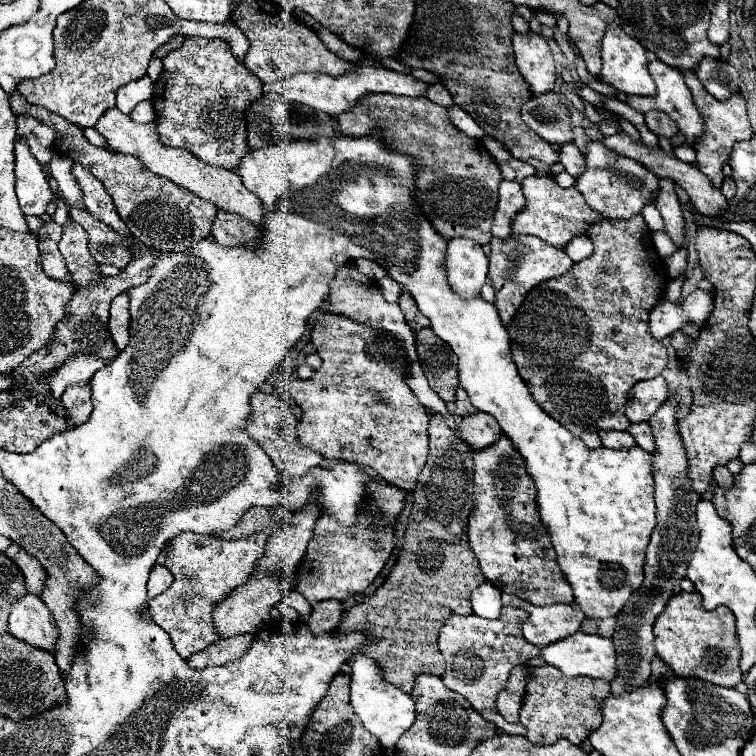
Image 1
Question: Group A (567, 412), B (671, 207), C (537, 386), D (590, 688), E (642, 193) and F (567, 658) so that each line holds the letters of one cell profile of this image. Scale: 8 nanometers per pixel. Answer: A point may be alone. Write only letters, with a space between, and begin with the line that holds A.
A C
B
D
E
F

